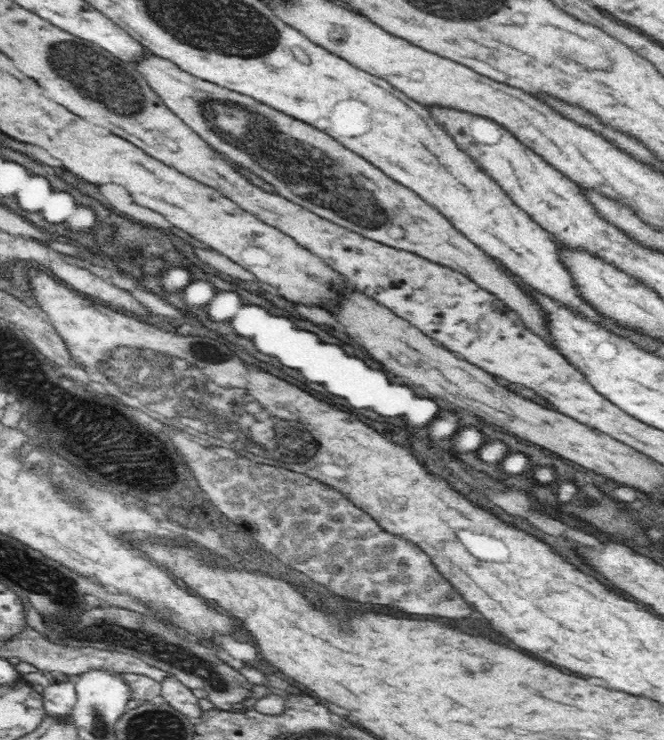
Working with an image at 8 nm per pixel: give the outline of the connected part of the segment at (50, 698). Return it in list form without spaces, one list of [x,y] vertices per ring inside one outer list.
[[[74,681],[52,683],[43,690],[42,695],[45,715],[50,715],[54,719],[71,716],[77,701]]]

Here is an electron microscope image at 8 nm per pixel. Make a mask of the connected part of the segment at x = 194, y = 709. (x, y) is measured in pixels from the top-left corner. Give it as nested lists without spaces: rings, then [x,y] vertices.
[[[169,673],[161,682],[161,695],[172,708],[192,720],[197,719],[203,713],[198,705],[199,699],[192,693],[192,689]]]

